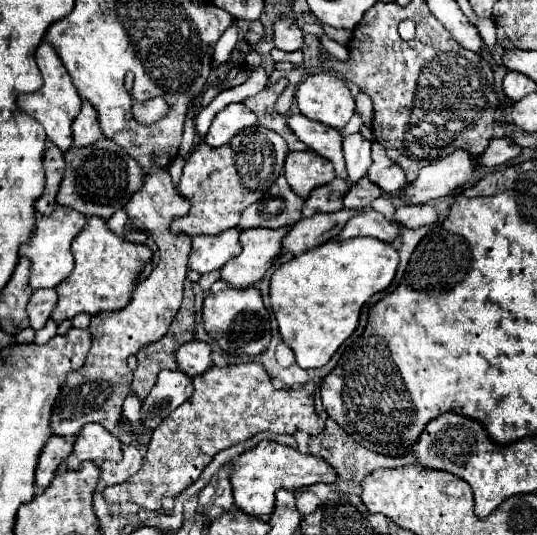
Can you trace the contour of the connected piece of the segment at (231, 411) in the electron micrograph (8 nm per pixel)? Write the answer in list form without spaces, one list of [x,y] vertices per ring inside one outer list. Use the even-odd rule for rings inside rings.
[[[260,363],[210,367],[204,375],[194,377],[194,395],[154,429],[142,469],[130,481],[106,487],[104,499],[110,503],[134,501],[142,509],[160,509],[162,497],[176,497],[184,491],[222,449],[246,441],[260,431],[288,435],[306,431],[318,435],[322,429],[324,421],[314,409],[312,387],[274,389],[270,375]]]

